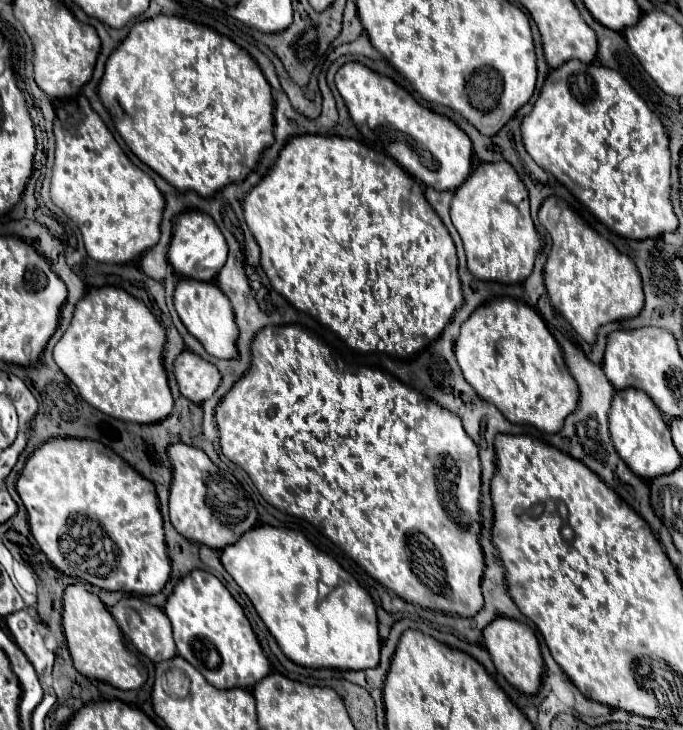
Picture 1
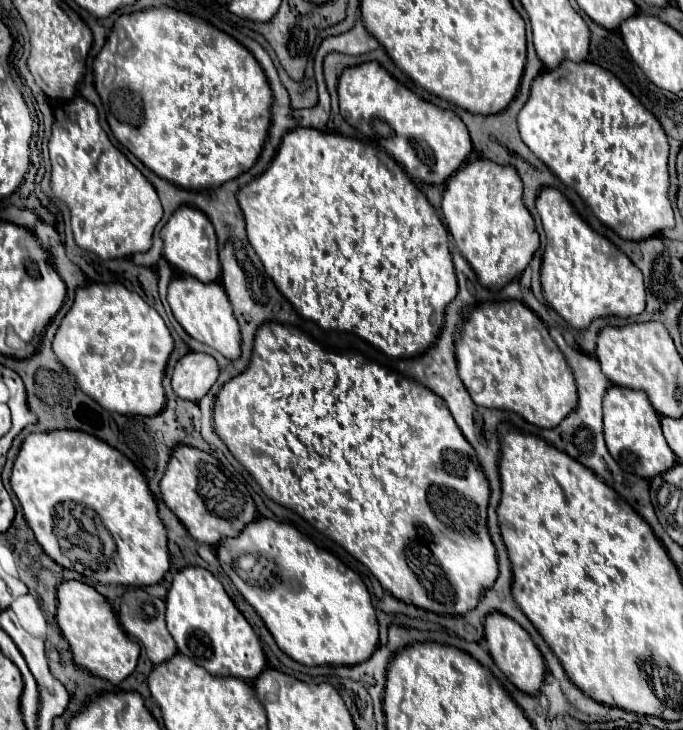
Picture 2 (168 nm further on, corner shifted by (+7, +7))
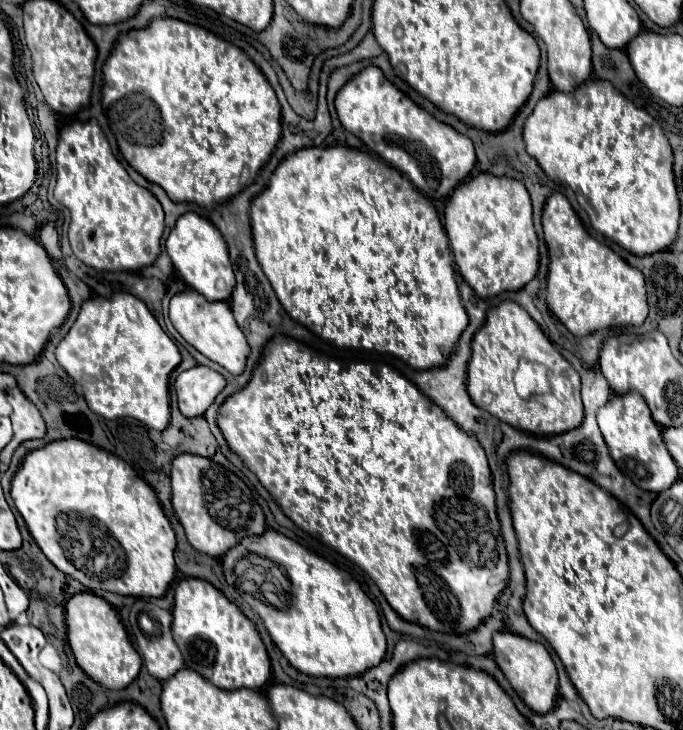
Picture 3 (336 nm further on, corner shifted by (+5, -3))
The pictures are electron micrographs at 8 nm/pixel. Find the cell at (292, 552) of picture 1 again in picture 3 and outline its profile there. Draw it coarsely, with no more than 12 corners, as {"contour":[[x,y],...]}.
{"contour":[[282,533],[244,539],[282,565],[286,605],[250,593],[272,641],[312,677],[382,661],[358,581]]}

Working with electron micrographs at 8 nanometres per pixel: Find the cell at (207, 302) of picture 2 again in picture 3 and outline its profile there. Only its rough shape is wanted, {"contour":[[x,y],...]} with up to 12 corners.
{"contour":[[198,291],[170,299],[174,329],[232,375],[248,341],[226,301]]}

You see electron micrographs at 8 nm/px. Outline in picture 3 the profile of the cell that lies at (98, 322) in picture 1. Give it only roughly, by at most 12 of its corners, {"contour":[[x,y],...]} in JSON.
{"contour":[[90,297],[56,347],[88,407],[164,431],[180,351],[144,301]]}

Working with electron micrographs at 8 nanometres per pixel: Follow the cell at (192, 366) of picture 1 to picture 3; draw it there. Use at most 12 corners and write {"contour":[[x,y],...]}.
{"contour":[[210,367],[176,377],[184,417],[200,417],[226,379]]}

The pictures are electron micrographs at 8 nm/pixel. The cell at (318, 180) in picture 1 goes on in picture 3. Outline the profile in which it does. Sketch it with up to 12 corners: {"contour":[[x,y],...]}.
{"contour":[[352,147],[250,205],[288,315],[442,367],[468,315],[442,221]]}

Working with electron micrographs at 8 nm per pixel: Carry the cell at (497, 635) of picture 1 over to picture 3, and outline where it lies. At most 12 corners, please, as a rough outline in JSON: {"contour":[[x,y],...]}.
{"contour":[[494,635],[494,659],[518,697],[552,711],[558,673],[542,643]]}

